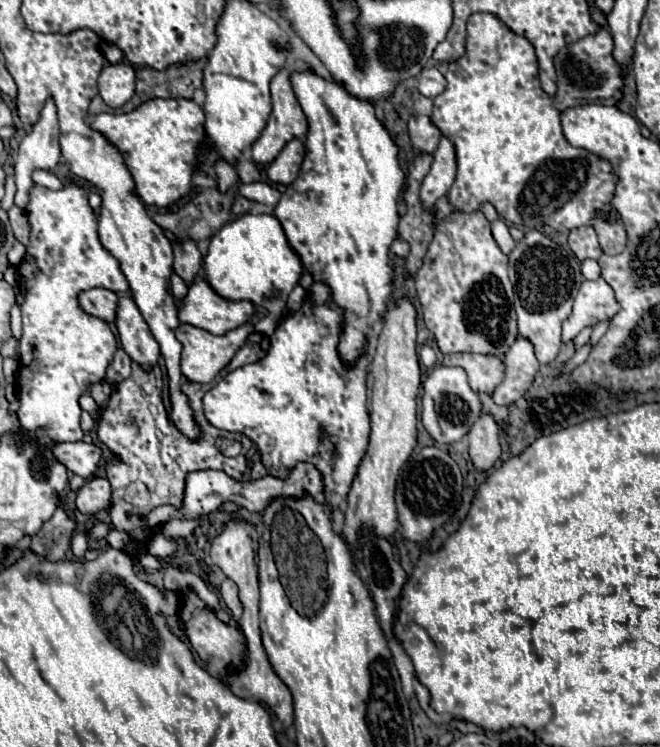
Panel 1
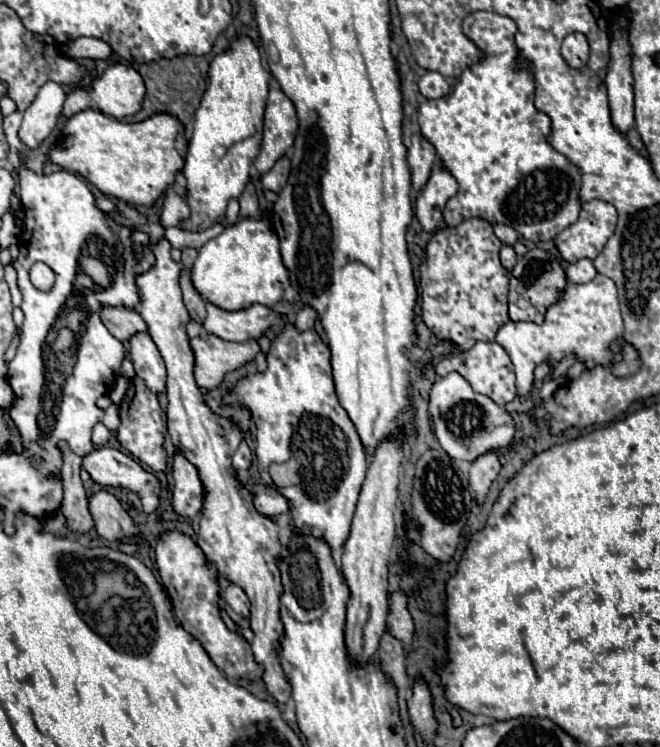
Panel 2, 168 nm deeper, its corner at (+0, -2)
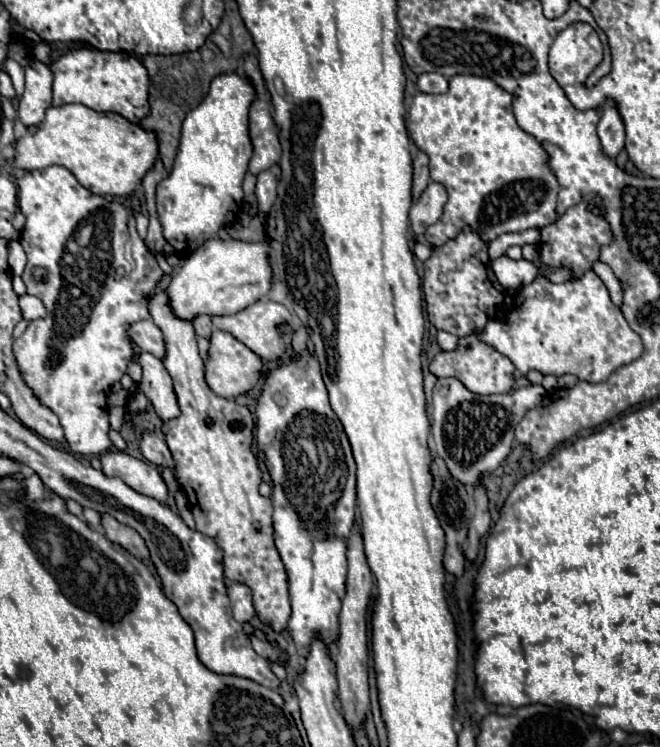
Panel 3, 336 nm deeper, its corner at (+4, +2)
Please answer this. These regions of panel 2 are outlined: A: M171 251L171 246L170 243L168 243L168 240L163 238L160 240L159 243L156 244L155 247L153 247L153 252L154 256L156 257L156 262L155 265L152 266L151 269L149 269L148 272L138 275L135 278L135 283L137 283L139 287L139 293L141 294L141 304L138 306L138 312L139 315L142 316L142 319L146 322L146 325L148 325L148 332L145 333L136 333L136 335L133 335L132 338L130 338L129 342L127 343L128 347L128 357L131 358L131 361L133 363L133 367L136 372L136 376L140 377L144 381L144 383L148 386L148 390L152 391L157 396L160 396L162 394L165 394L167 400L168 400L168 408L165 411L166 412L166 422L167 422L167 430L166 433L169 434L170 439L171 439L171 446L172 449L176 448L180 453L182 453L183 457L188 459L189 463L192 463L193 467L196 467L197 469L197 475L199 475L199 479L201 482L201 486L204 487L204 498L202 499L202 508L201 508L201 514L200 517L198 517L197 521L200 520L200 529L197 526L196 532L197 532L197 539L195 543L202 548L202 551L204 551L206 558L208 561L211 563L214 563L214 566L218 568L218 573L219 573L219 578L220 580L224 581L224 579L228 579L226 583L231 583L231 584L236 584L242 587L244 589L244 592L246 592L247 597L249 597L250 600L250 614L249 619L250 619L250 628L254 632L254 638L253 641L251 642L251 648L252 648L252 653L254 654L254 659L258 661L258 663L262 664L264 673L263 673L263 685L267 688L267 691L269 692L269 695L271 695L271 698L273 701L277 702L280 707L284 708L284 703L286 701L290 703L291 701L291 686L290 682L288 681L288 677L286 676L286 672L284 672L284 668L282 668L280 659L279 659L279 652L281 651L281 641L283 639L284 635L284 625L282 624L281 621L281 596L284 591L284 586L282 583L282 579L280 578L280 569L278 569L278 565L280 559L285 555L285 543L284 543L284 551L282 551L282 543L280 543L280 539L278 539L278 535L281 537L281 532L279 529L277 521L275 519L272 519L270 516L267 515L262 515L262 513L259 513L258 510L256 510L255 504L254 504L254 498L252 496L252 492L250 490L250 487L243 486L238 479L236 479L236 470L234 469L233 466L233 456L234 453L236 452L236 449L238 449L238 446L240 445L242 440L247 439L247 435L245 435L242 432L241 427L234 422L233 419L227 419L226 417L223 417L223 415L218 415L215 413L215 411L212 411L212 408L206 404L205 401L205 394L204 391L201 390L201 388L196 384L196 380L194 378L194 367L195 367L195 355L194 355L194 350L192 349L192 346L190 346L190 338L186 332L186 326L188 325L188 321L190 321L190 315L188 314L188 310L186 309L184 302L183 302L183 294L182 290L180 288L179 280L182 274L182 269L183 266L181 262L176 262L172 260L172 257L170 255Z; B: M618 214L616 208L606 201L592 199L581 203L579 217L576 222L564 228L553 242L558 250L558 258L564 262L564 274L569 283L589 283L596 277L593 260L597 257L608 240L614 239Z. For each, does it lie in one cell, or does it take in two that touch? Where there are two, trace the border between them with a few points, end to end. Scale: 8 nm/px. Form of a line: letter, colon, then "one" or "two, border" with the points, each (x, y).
A: two, border (148, 331), (164, 362), (166, 370), (165, 393)
B: two, border (592, 260), (585, 257), (572, 263), (564, 263)

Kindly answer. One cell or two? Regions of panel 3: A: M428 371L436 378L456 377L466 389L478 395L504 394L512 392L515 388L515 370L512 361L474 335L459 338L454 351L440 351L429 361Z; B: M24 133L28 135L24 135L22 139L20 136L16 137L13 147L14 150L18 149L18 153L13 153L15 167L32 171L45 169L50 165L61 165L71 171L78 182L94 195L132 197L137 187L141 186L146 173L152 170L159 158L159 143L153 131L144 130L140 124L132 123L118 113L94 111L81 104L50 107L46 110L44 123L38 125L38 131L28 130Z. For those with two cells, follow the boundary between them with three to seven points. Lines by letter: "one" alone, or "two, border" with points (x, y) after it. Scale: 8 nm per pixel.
A: one
B: one

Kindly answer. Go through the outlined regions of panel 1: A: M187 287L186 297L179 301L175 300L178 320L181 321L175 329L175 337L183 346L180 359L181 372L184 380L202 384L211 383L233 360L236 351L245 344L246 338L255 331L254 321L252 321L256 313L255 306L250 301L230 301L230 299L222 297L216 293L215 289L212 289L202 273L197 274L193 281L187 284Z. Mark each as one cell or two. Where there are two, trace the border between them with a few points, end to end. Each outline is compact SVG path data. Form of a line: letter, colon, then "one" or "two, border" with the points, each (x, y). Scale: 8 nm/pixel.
A: two, border (251, 321), (243, 322), (220, 334), (214, 334), (194, 324), (181, 322)

